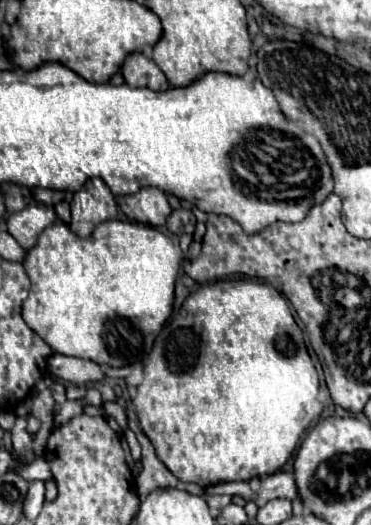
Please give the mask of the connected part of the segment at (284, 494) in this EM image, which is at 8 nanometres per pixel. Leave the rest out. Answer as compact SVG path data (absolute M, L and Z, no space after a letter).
M281 470L281 472L275 472L275 474L263 478L259 490L253 496L253 504L261 508L275 498L287 498L287 500L297 498L297 482L291 472Z

